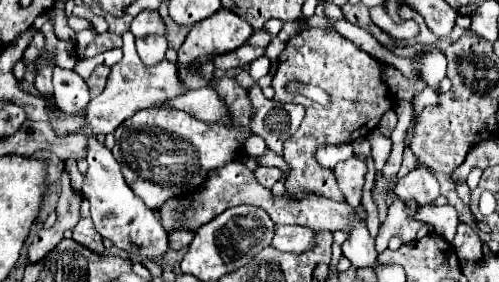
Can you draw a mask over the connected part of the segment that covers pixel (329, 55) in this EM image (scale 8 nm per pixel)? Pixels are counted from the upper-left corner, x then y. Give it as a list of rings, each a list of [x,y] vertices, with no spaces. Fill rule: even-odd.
[[[310,28],[306,30],[306,34],[300,32],[294,38],[290,38],[286,42],[282,56],[286,60],[280,60],[272,80],[272,86],[276,90],[276,100],[302,104],[306,108],[306,116],[300,128],[284,144],[284,160],[290,168],[284,182],[284,190],[286,190],[284,194],[290,200],[300,200],[306,194],[316,194],[316,196],[326,196],[330,200],[342,202],[344,196],[336,186],[334,172],[322,168],[316,162],[314,152],[318,146],[346,144],[356,140],[358,136],[368,136],[370,130],[376,128],[382,114],[392,108],[388,86],[380,78],[382,62],[378,62],[376,58],[360,50],[356,44],[352,44],[338,32],[320,30],[320,28]],[[288,82],[302,82],[302,84],[314,84],[324,88],[332,100],[330,108],[322,108],[302,94],[286,92]]]

